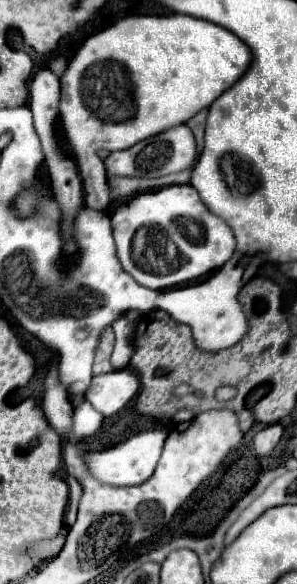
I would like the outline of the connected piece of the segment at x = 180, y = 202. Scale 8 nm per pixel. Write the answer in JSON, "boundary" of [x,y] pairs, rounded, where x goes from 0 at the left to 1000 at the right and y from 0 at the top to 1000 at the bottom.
{"boundary":[[[646,317],[485,327],[377,361],[377,392],[411,461],[498,495],[579,495],[734,464],[795,426],[774,385],[700,361]]]}

